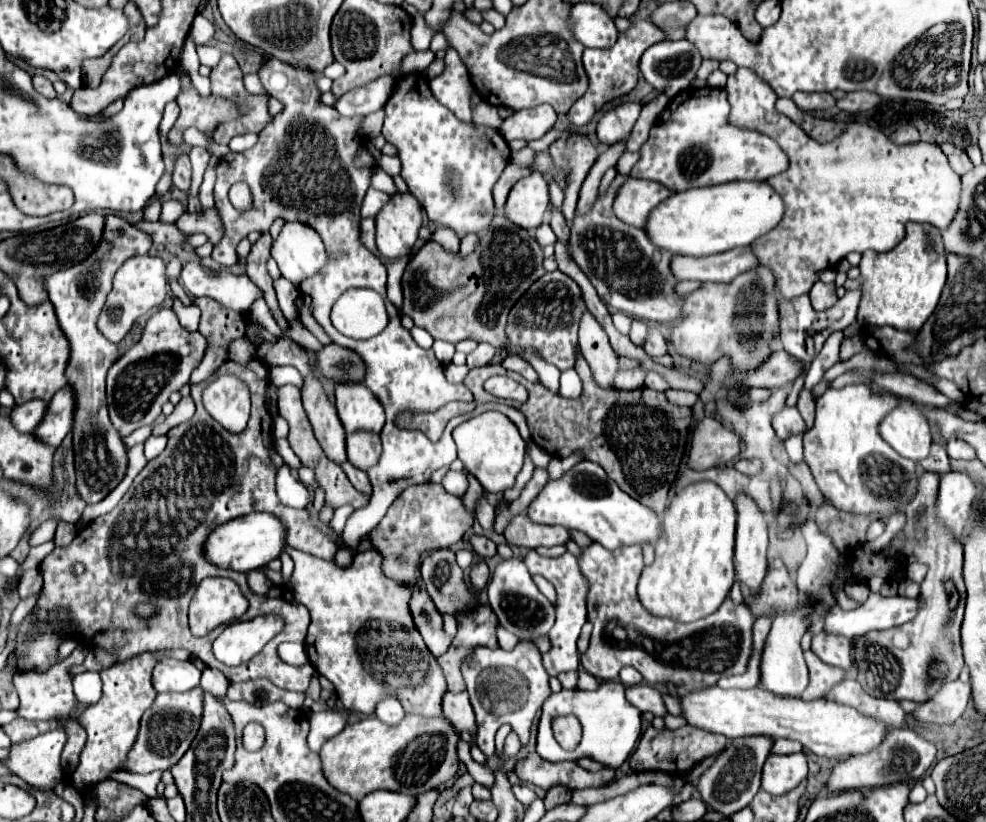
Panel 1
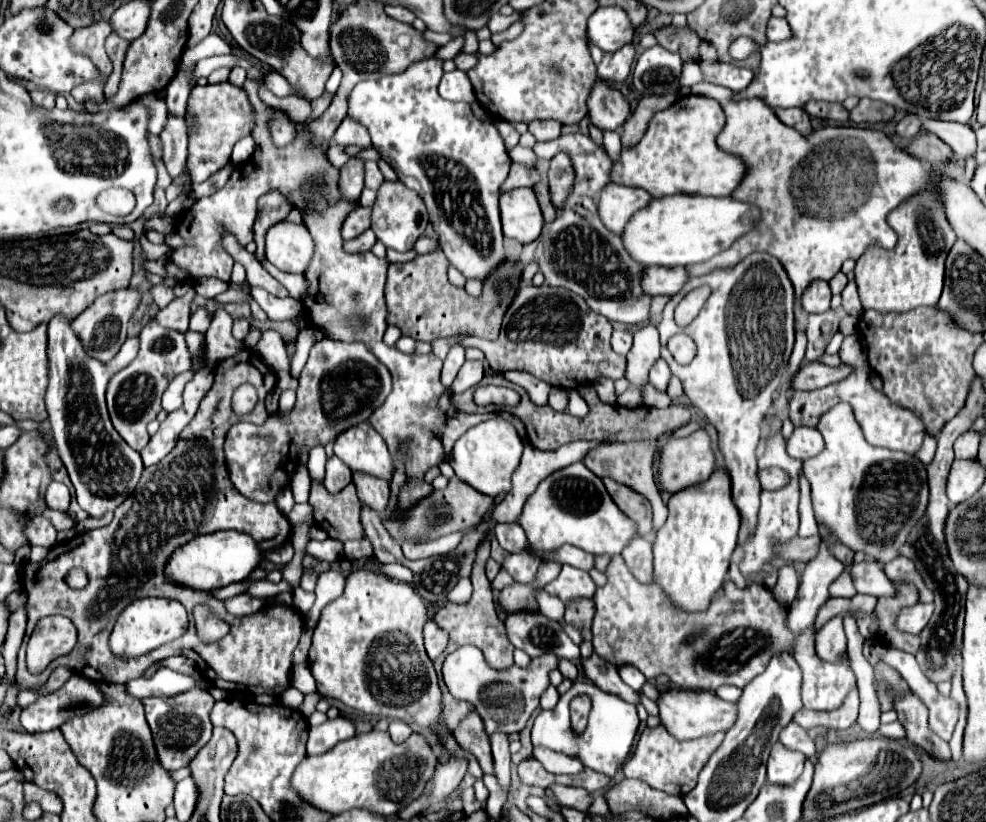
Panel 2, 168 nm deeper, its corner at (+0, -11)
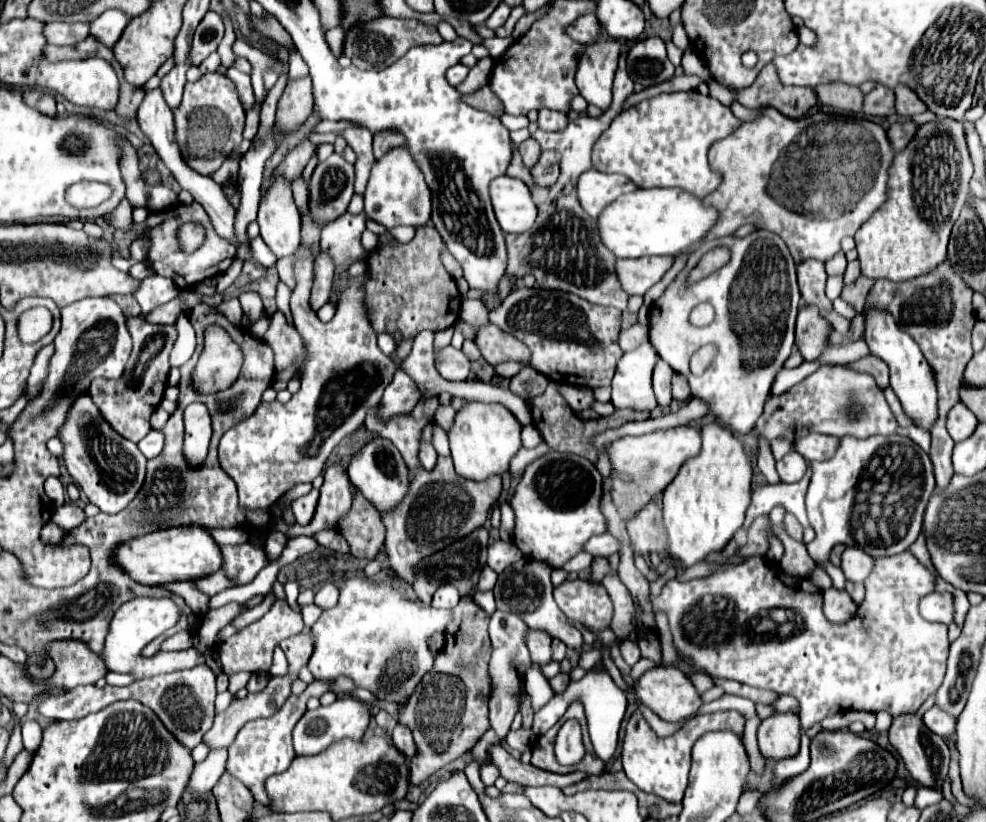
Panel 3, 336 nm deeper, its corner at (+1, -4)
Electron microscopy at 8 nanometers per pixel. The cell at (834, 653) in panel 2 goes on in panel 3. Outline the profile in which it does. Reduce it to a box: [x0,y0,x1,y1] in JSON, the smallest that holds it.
[824,587,858,623]

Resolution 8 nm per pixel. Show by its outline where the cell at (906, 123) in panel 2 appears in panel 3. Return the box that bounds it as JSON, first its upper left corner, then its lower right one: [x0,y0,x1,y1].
[894,85,926,117]

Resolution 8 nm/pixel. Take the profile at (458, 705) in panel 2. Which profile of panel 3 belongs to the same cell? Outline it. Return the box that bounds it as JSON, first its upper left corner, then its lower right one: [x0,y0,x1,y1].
[398,597,490,785]

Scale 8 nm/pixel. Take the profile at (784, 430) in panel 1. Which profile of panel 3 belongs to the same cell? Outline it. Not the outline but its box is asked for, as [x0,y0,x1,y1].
[794,433,838,461]

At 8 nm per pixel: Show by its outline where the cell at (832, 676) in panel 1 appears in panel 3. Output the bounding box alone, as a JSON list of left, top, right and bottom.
[650,551,950,731]

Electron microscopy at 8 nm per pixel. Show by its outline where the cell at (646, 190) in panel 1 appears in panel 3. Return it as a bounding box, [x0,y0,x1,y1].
[578,169,636,217]

